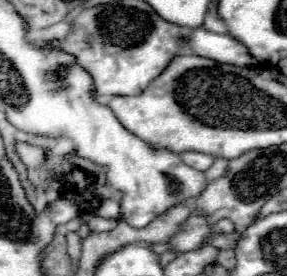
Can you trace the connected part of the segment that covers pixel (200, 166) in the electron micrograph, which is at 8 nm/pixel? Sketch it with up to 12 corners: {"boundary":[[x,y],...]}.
{"boundary":[[183,152],[187,166],[205,172],[215,156],[203,152]]}

